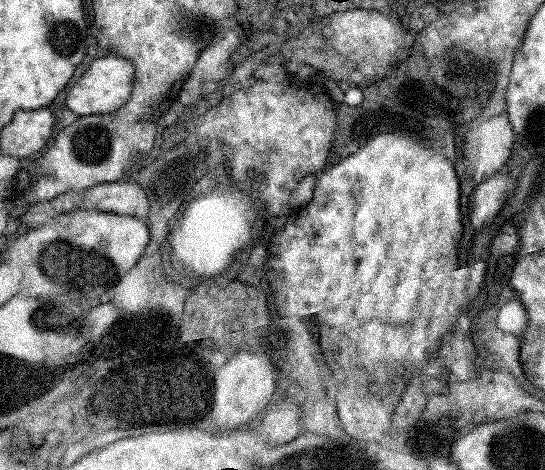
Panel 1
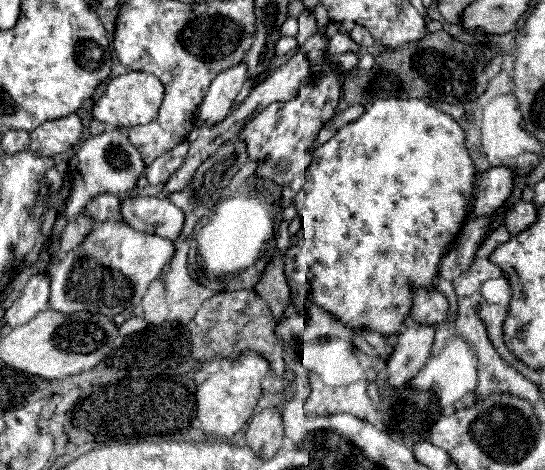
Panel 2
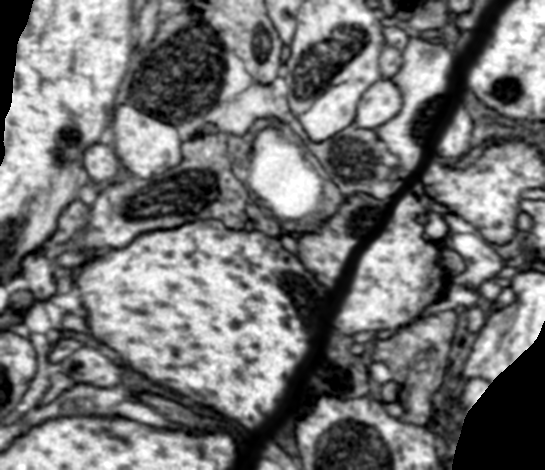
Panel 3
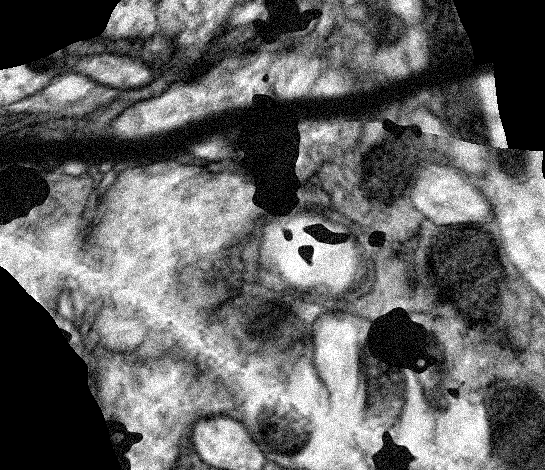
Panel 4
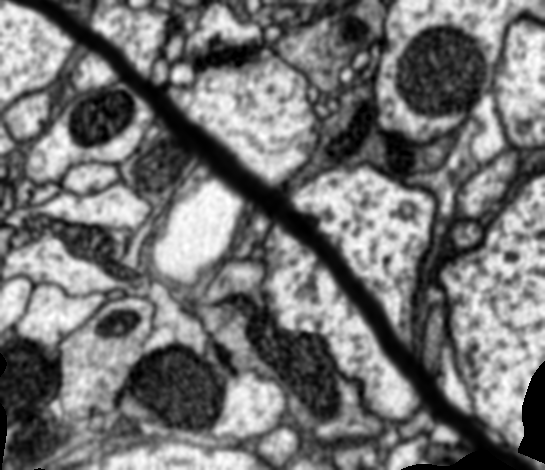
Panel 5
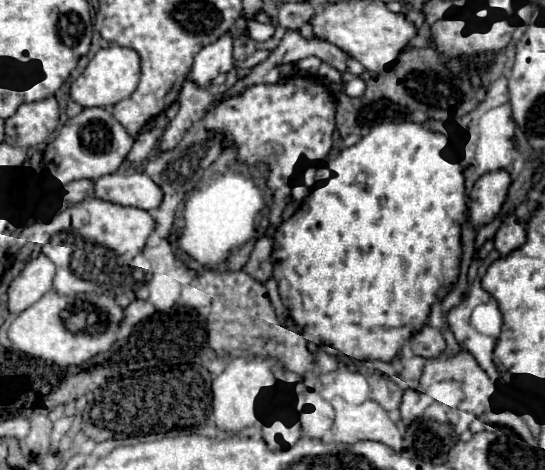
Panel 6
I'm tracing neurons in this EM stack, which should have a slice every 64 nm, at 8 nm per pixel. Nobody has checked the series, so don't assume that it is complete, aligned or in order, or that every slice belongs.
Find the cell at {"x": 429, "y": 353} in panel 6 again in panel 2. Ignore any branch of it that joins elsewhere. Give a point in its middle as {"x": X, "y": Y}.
{"x": 429, "y": 307}

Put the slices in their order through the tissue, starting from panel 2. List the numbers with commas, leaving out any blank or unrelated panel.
2, 6, 1, 4, 3, 5

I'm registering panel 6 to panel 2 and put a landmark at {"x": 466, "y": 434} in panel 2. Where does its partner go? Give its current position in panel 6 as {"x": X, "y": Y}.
{"x": 484, "y": 454}

